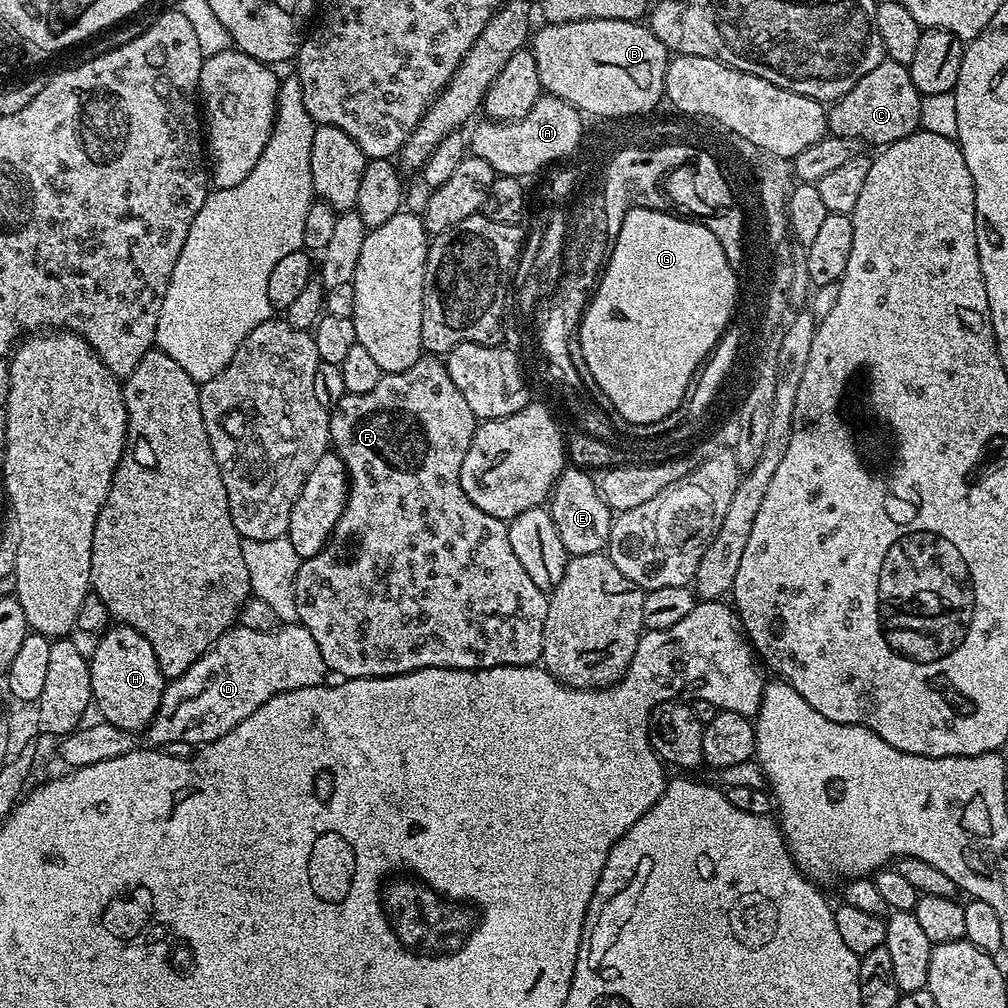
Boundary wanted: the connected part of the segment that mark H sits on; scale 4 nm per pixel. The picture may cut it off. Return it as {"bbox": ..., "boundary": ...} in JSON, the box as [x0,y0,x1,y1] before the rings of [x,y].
{"bbox":[89,626,166,733],"boundary":[[[127,626],[109,627],[95,642],[97,642],[96,649],[92,654],[90,653],[89,663],[95,710],[97,708],[104,715],[101,717],[105,724],[113,724],[127,732],[143,733],[162,702],[166,683],[166,677],[160,672],[158,666],[158,658],[154,658],[154,646],[150,646],[150,642],[146,642],[146,638],[142,638],[142,634],[138,634],[138,630]]]}

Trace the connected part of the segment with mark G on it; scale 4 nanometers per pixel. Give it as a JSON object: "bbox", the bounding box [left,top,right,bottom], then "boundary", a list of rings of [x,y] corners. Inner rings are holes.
{"bbox":[578,207,730,420],"boundary":[[[634,207],[630,209],[622,222],[621,233],[618,234],[611,246],[613,246],[612,257],[609,258],[608,264],[606,260],[606,267],[603,269],[600,282],[584,311],[583,319],[578,324],[578,340],[580,338],[580,354],[578,352],[578,356],[591,383],[593,385],[596,383],[604,391],[605,398],[609,400],[607,403],[612,408],[619,406],[620,412],[624,412],[624,416],[632,416],[632,420],[656,420],[656,416],[664,416],[664,412],[668,412],[668,408],[672,408],[672,404],[676,404],[676,400],[680,400],[680,392],[684,392],[684,380],[689,380],[688,372],[696,365],[698,354],[703,354],[706,345],[712,344],[714,330],[719,330],[720,323],[728,317],[730,273],[722,262],[720,248],[714,247],[713,240],[704,240],[704,232],[696,229],[693,221],[667,216],[660,208]]]}

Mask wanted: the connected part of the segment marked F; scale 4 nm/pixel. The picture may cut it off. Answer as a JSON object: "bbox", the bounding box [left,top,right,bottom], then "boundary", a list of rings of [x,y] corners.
{"bbox":[294,354,548,678],"boundary":[[[432,354],[421,355],[414,366],[410,366],[401,372],[390,372],[381,375],[378,386],[374,390],[366,390],[366,394],[354,394],[349,392],[334,405],[330,412],[330,434],[332,435],[331,443],[334,450],[344,459],[344,466],[348,470],[349,486],[348,501],[344,507],[344,513],[338,518],[336,529],[328,537],[322,551],[313,556],[301,559],[300,569],[294,582],[294,602],[296,603],[296,620],[303,624],[306,630],[310,630],[314,642],[318,642],[318,650],[322,650],[322,658],[326,666],[333,673],[337,672],[340,678],[375,678],[378,676],[402,676],[405,672],[417,672],[423,668],[459,668],[461,672],[470,672],[478,668],[526,668],[535,665],[542,657],[542,638],[544,637],[544,627],[546,626],[546,610],[548,609],[548,596],[538,586],[534,586],[534,581],[530,579],[530,574],[526,574],[522,562],[518,562],[517,556],[514,555],[514,546],[510,546],[510,534],[508,533],[508,524],[503,520],[494,518],[486,514],[486,510],[478,510],[470,498],[466,498],[466,490],[462,490],[460,475],[462,474],[462,462],[466,458],[466,450],[470,450],[470,442],[474,438],[478,427],[476,416],[466,406],[466,398],[462,398],[462,390],[454,386],[454,382],[448,373],[448,365],[443,359],[437,358]]]}

